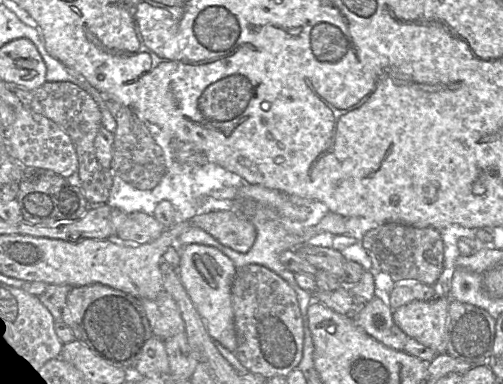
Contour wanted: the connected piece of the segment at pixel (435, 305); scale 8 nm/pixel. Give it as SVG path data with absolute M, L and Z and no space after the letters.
M450 296L415 301L393 311L395 324L409 337L437 354L446 352Z

